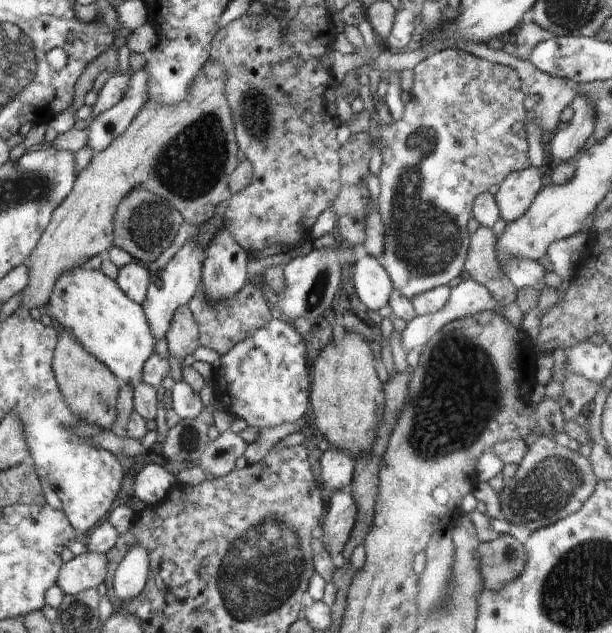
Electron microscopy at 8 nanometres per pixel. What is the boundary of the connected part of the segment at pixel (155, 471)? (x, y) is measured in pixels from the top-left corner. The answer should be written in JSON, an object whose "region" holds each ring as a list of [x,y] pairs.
{"region":[[[150,463],[137,474],[133,496],[149,506],[156,505],[171,492],[176,483],[176,476],[171,475],[163,466]]]}

